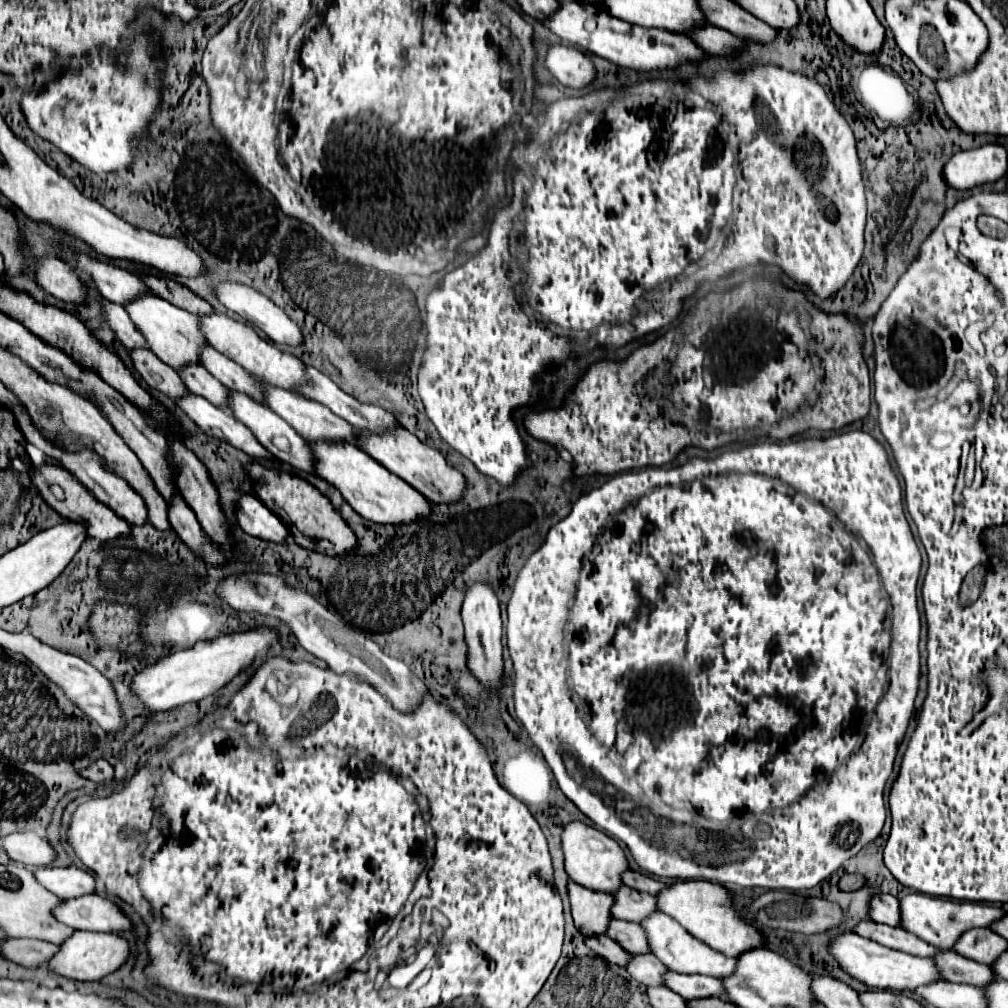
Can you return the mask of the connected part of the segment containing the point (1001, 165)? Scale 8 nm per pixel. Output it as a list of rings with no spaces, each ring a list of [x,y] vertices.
[[[981,145],[955,153],[943,167],[943,177],[953,189],[971,189],[997,181],[1007,171],[1007,149],[1001,145]]]

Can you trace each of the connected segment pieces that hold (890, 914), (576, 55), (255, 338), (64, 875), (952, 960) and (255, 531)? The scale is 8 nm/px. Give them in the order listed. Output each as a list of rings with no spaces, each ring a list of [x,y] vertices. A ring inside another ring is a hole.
[[[881,893],[873,895],[869,899],[869,917],[875,923],[885,923],[885,925],[899,925],[899,901],[893,895]]]
[[[553,45],[545,55],[547,71],[563,85],[581,89],[595,77],[595,67],[587,55],[569,45]]]
[[[213,311],[209,315],[197,315],[197,319],[199,319],[199,327],[201,327],[201,331],[203,331],[203,335],[205,335],[205,339],[211,347],[221,351],[223,355],[229,355],[229,359],[233,359],[243,369],[251,371],[253,375],[265,379],[267,383],[275,383],[275,387],[283,387],[283,389],[293,391],[291,387],[295,387],[297,383],[301,383],[305,379],[303,361],[297,359],[291,353],[285,353],[285,351],[277,349],[273,343],[261,339],[251,325],[235,321],[221,311]]]
[[[37,867],[35,879],[61,899],[95,893],[95,881],[89,871],[77,867]]]
[[[939,949],[937,957],[933,955],[933,963],[935,963],[939,975],[945,981],[983,987],[983,985],[987,985],[987,983],[991,983],[995,979],[987,965],[965,959],[963,955],[955,953],[953,949]]]
[[[249,493],[239,495],[235,503],[235,517],[239,529],[243,529],[249,535],[261,537],[265,541],[283,543],[289,535],[287,527],[283,527],[279,517],[273,515],[255,495]]]

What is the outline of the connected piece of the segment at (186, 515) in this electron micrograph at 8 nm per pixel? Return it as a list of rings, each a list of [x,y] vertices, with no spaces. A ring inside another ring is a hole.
[[[175,491],[167,509],[169,515],[169,523],[171,527],[179,533],[179,537],[195,551],[201,555],[203,561],[219,565],[221,563],[221,555],[209,545],[209,541],[203,537],[201,533],[201,525],[197,523],[197,517],[193,515],[193,509],[185,503],[185,499]]]

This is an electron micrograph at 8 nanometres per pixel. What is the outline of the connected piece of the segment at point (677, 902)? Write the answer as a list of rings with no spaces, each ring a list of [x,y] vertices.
[[[675,881],[667,885],[661,893],[657,893],[657,909],[669,917],[673,917],[685,931],[693,933],[697,939],[701,939],[705,945],[713,947],[715,951],[721,951],[723,955],[737,957],[743,951],[749,951],[753,947],[761,947],[763,933],[753,929],[745,919],[737,915],[737,911],[731,907],[731,897],[727,889],[723,889],[717,883],[709,881]]]

